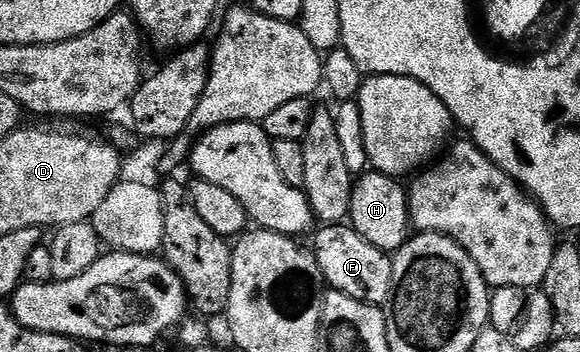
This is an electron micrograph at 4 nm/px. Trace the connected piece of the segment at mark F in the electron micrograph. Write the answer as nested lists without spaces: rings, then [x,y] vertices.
[[[322,225],[317,231],[312,250],[322,270],[323,280],[333,290],[356,301],[375,305],[389,304],[393,258],[387,252],[376,249],[376,245],[364,241],[364,237],[360,237],[360,233],[356,233],[349,225]]]

